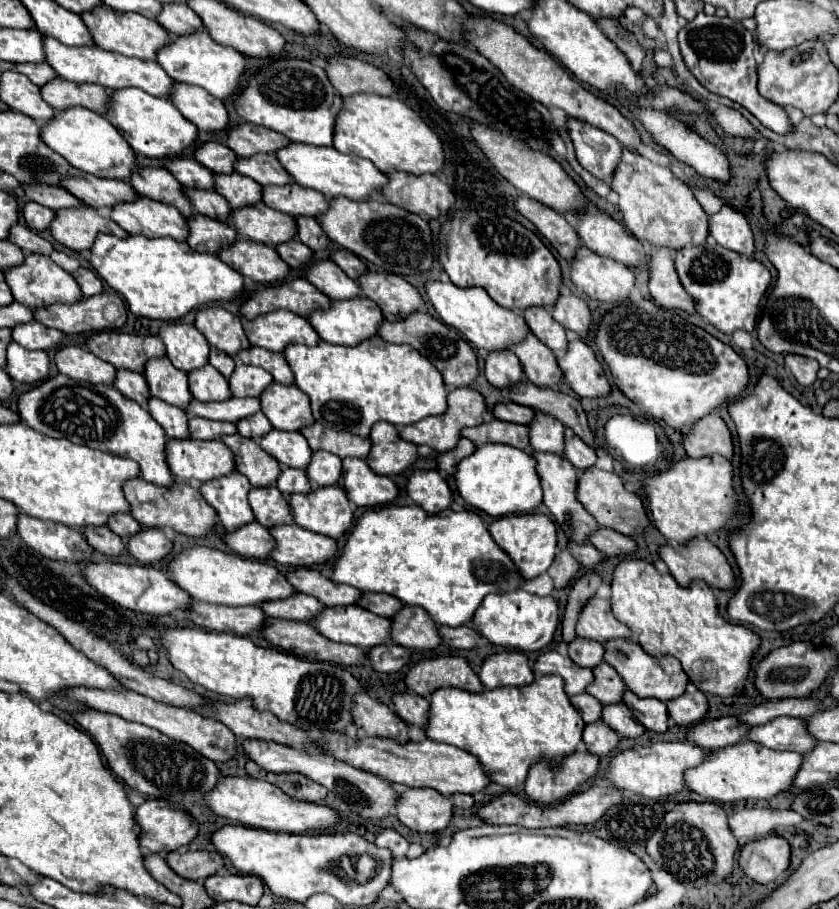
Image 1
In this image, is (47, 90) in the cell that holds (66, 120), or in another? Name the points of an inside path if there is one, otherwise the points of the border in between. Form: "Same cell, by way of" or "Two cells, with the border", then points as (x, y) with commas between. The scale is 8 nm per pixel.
Two cells, with the border (55, 111), (67, 110), (72, 106), (83, 106), (84, 108), (88, 108), (88, 110), (92, 110), (92, 112), (96, 112), (96, 114), (104, 115)

